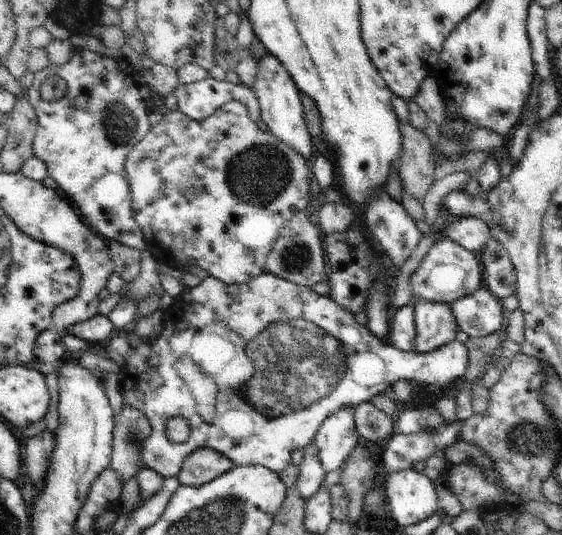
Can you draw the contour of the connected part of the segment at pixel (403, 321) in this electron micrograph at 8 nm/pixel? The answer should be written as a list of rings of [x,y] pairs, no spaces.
[[[408,304],[392,313],[390,323],[390,342],[399,350],[414,351],[416,330],[414,322],[414,304]]]

